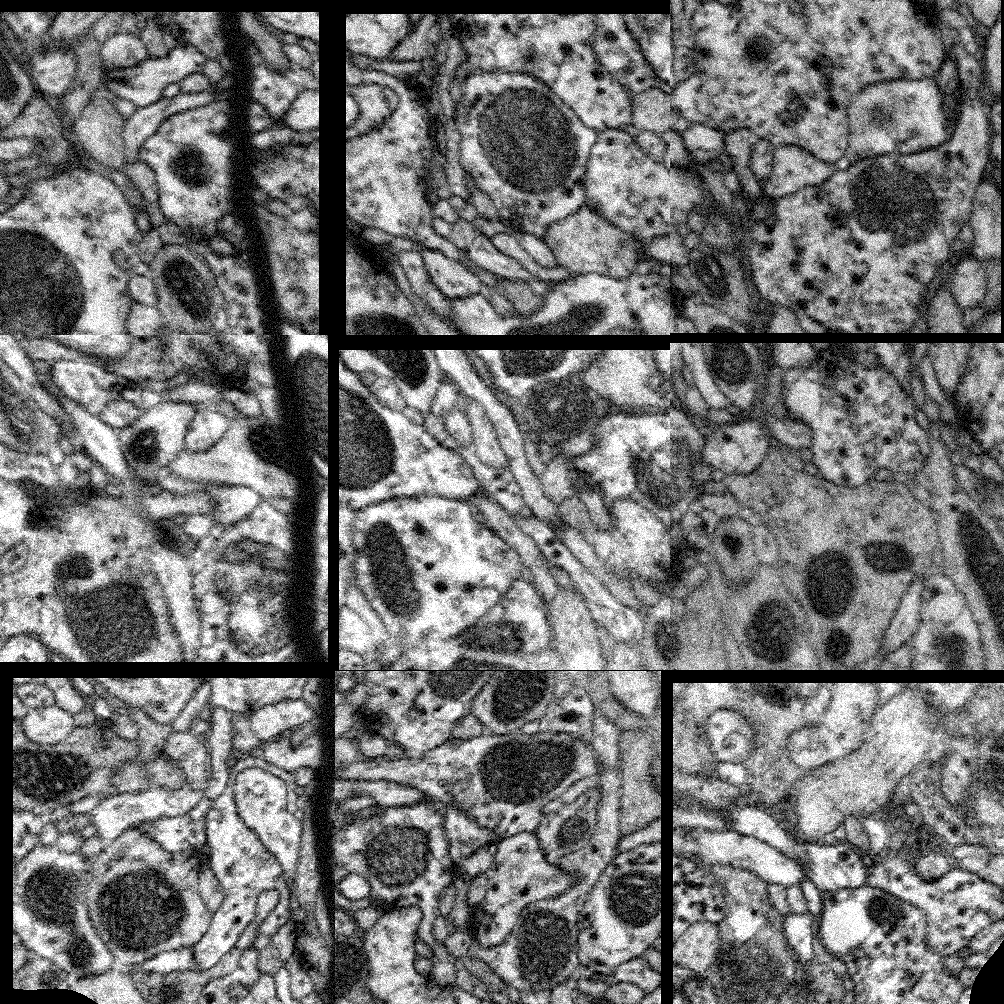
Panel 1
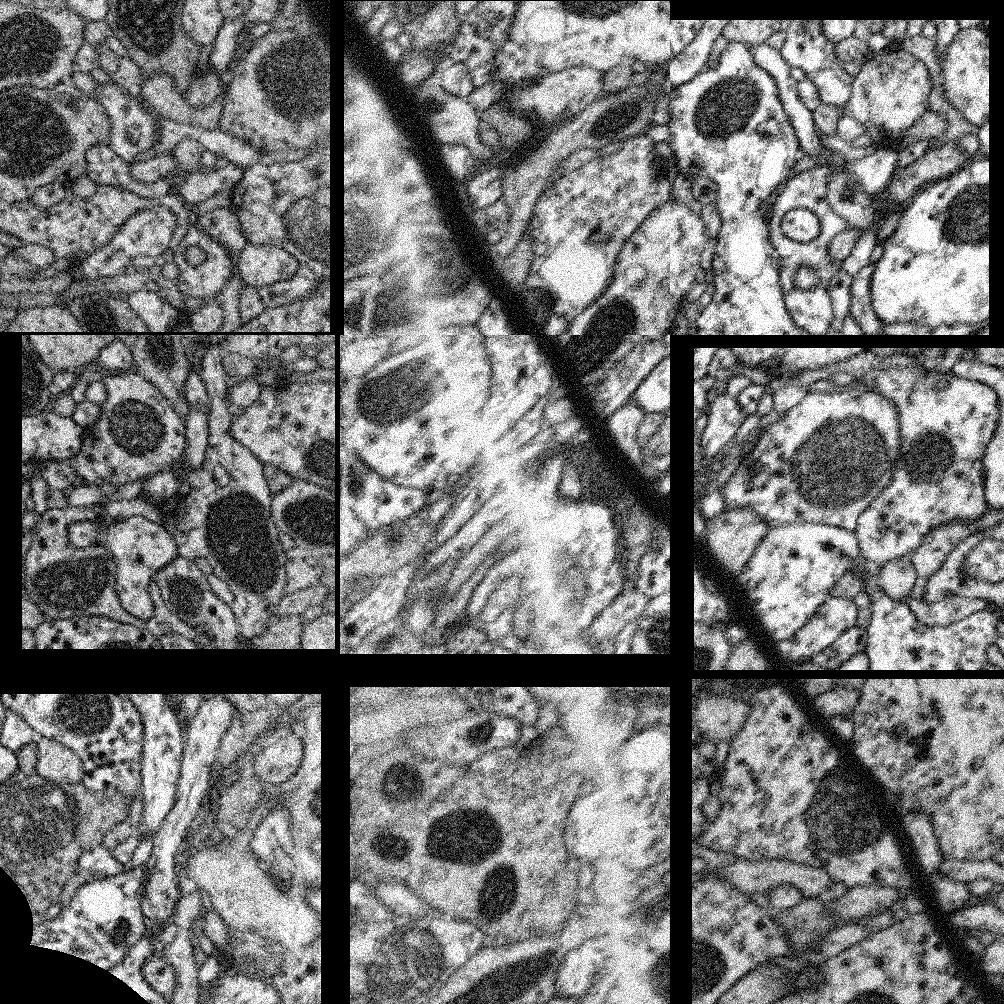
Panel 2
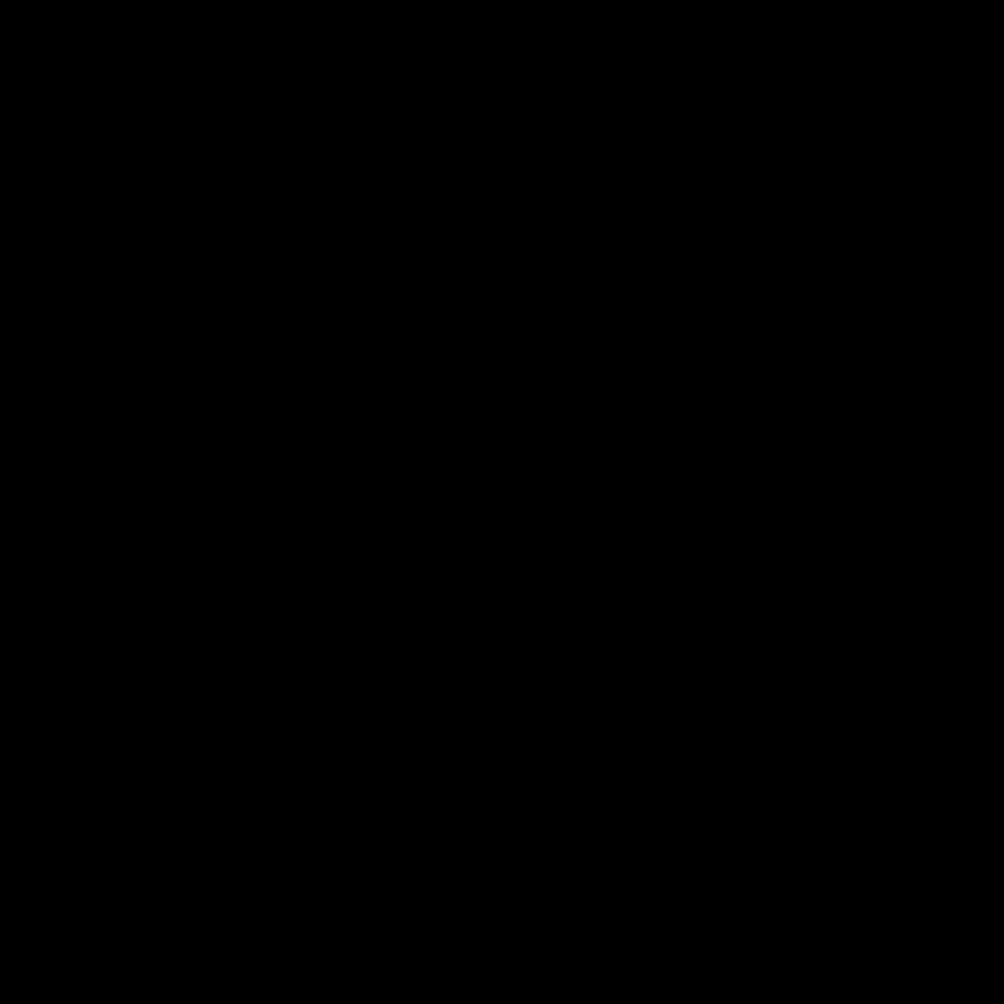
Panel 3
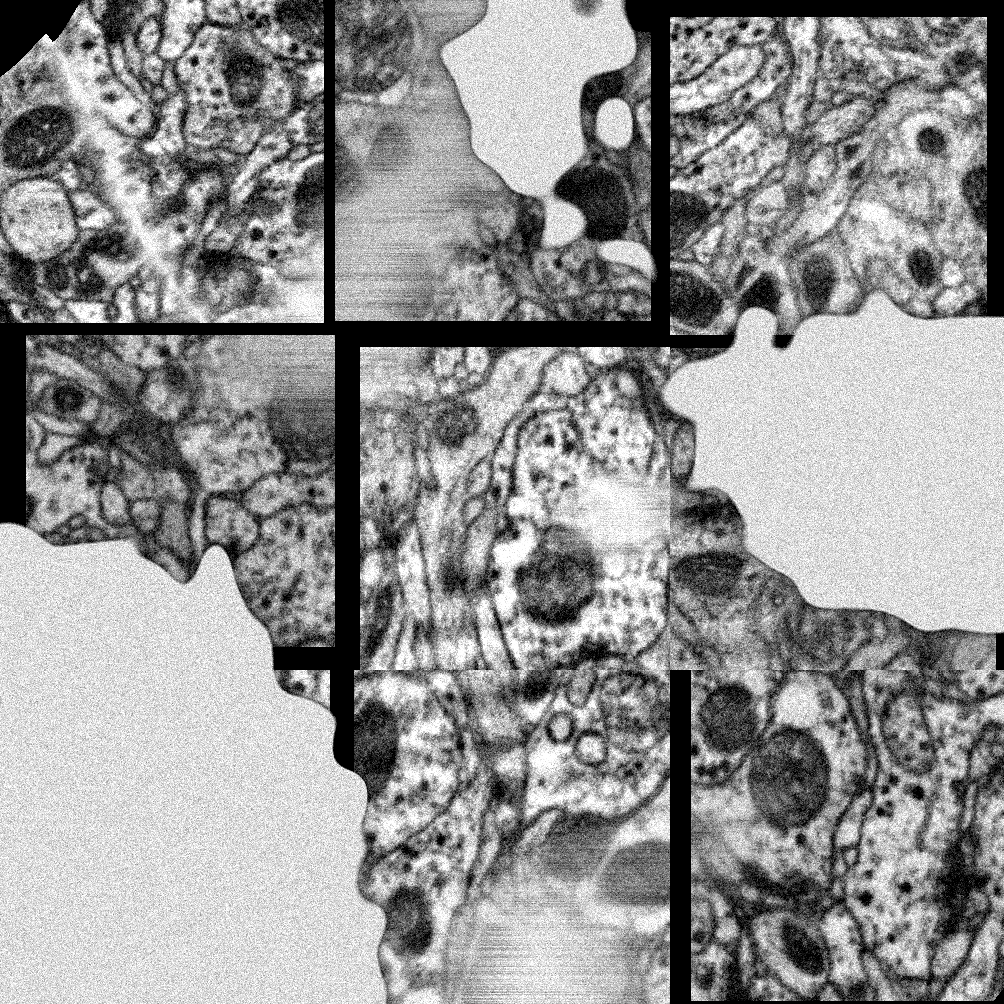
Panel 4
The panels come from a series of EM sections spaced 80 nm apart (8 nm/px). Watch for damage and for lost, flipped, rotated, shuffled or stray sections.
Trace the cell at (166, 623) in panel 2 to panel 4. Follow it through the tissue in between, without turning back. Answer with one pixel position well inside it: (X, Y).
(236, 87)

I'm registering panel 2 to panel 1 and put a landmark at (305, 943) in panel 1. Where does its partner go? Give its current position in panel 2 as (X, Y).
(1, 305)

